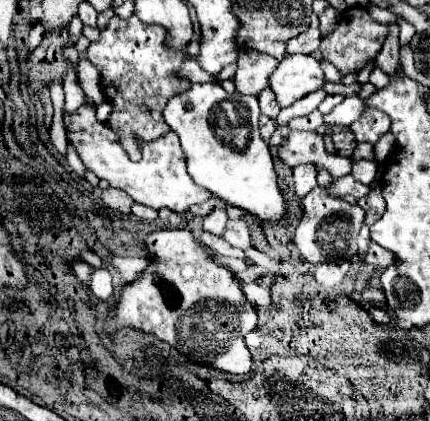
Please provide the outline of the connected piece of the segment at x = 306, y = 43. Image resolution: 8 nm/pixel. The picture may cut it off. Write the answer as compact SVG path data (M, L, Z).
M308 27L302 35L290 39L290 41L286 43L286 53L304 53L304 55L312 55L312 53L318 51L320 41L322 41L320 29Z

